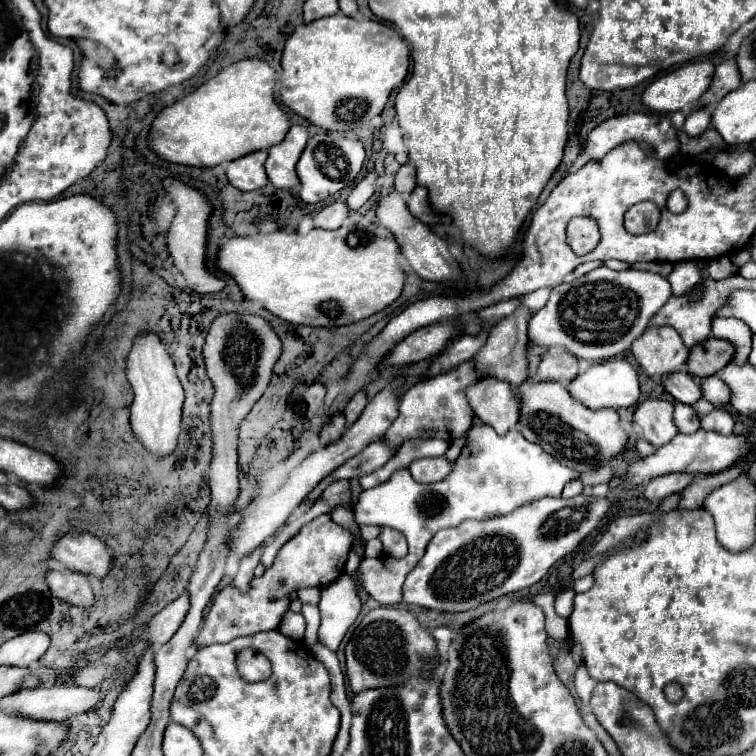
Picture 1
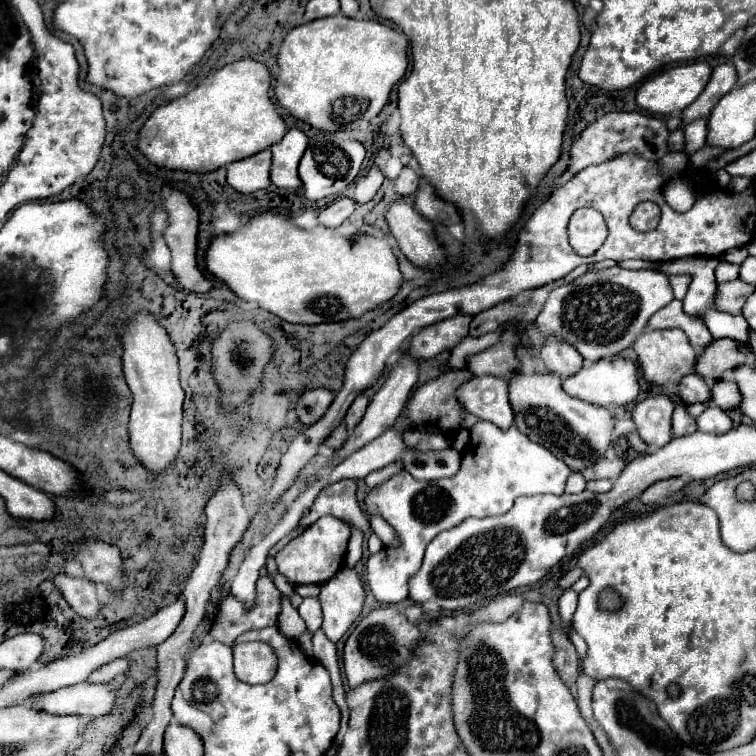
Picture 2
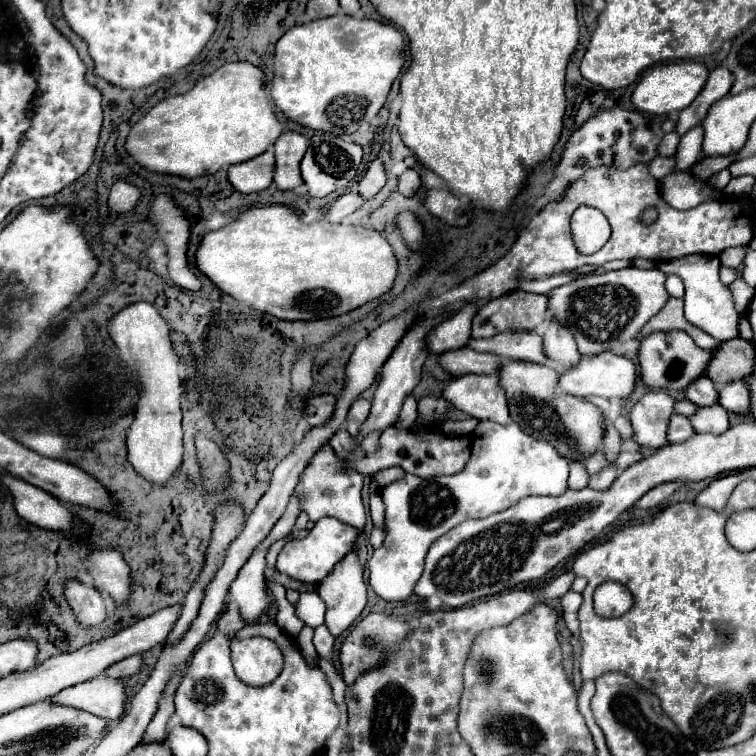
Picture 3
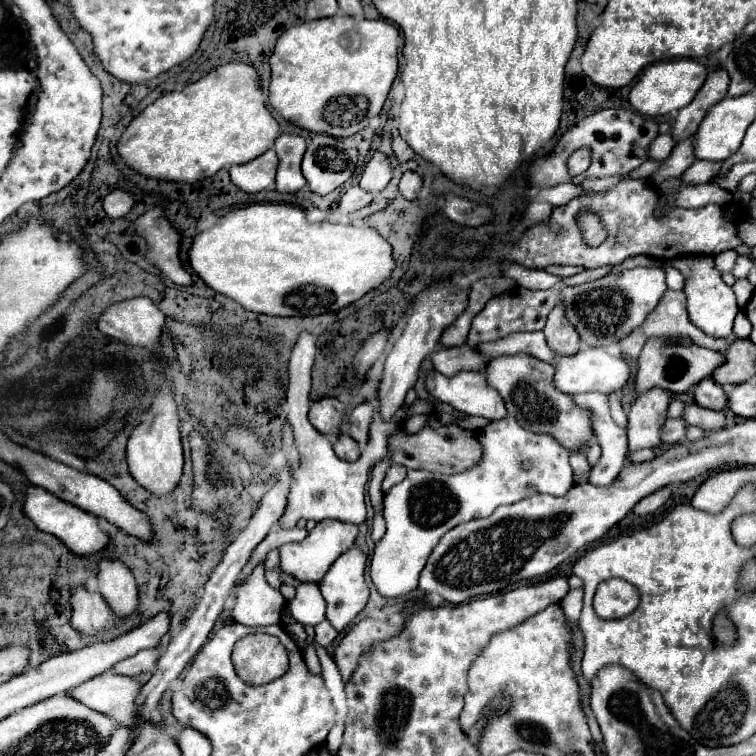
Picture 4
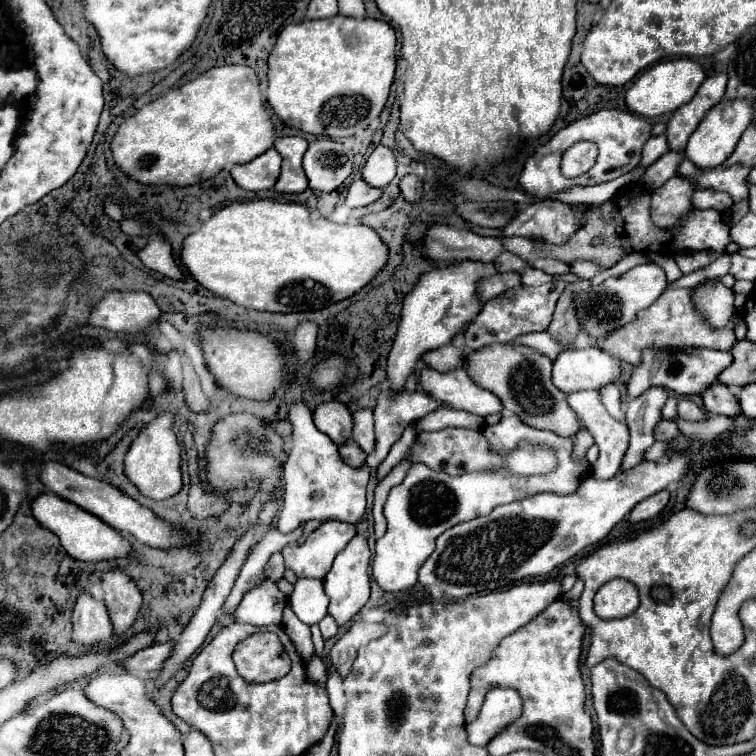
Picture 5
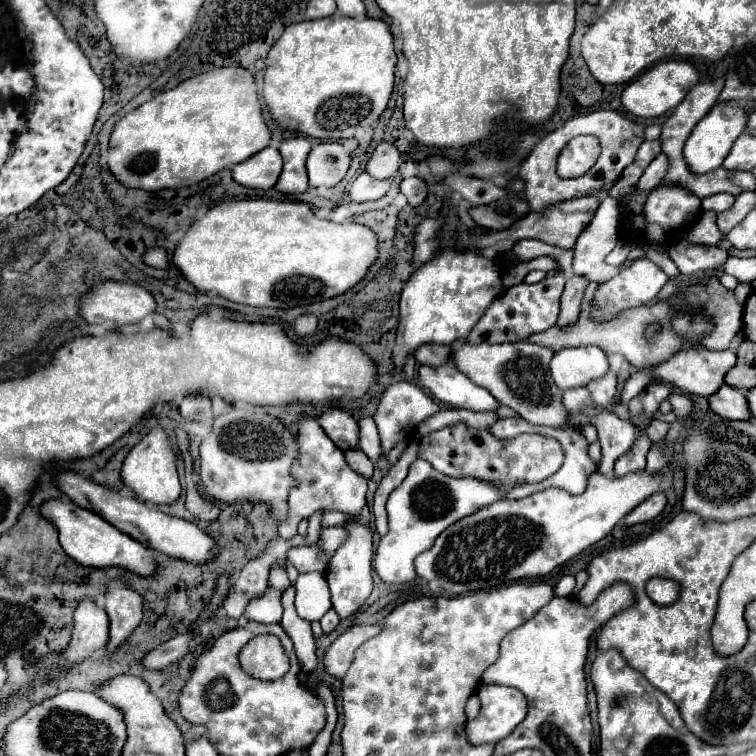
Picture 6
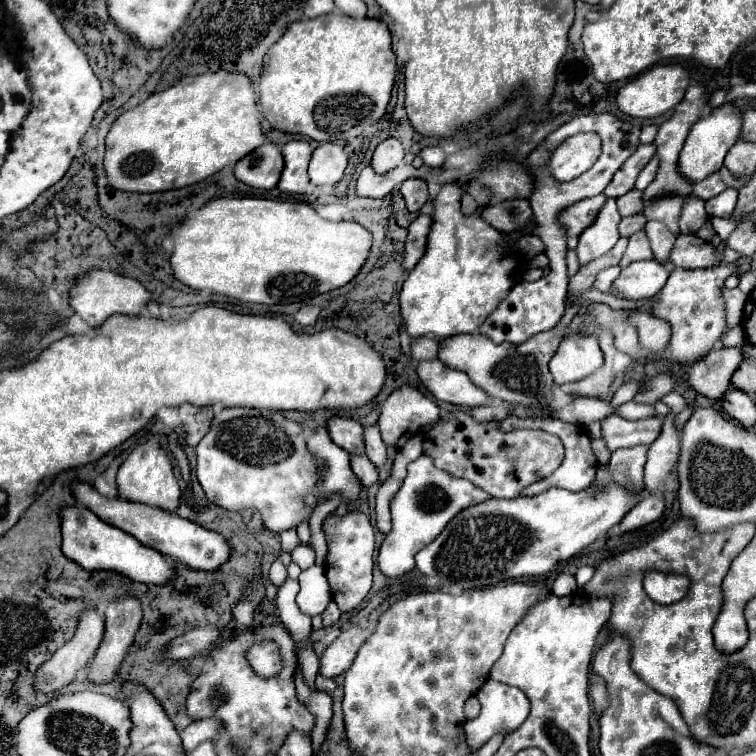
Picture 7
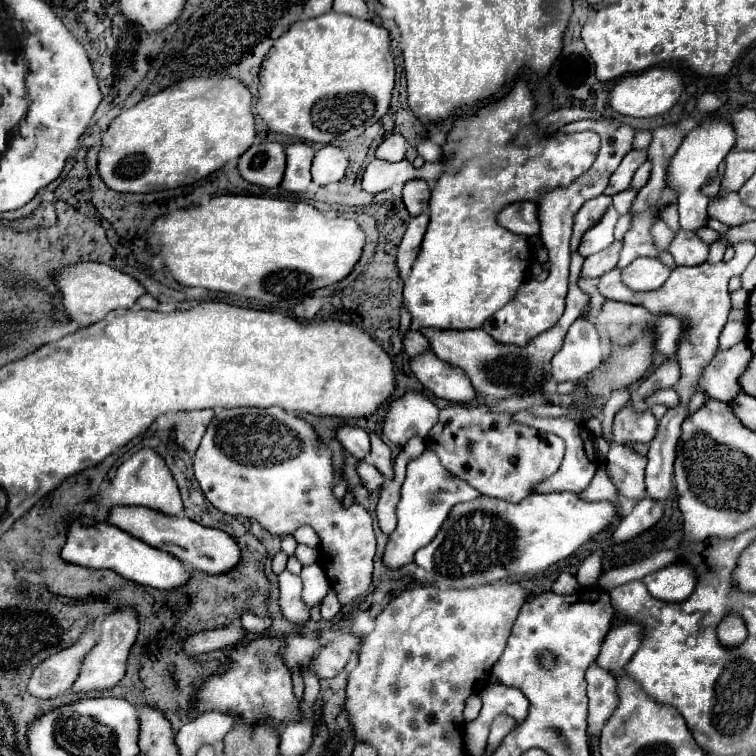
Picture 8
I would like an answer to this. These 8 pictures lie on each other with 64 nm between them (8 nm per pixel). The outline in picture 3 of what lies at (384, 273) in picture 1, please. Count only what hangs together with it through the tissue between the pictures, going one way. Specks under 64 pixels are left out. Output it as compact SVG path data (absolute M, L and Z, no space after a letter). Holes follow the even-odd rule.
M280 204L250 208L224 228L208 232L196 250L196 268L234 300L282 320L342 316L386 294L398 274L392 246L380 236L380 232L364 226L328 224L328 220L304 224L294 210Z

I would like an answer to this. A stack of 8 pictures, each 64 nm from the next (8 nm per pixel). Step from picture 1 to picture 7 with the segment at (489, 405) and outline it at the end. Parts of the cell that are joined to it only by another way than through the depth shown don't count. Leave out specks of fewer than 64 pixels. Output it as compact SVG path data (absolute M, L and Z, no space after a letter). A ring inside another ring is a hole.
M440 360L418 362L416 374L436 400L450 402L462 408L476 408L476 406L488 404L486 392L476 388L464 372L452 370Z

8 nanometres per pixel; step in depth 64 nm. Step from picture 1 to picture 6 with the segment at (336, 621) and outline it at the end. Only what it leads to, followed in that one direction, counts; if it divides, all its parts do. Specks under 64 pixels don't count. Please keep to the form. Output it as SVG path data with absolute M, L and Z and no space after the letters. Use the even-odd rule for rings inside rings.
M358 518L348 520L344 524L344 530L348 532L348 536L344 544L332 554L326 568L326 580L332 592L332 608L340 614L340 618L354 614L372 592L372 530L360 524Z

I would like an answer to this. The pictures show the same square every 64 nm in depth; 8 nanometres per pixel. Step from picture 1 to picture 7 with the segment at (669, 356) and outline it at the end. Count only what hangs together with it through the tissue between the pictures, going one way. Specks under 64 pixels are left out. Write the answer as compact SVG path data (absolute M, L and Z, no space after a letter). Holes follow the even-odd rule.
M742 346L718 348L682 370L686 374L686 380L698 394L720 400L732 388L730 378L738 370L742 354ZM626 382L626 384L622 384L616 392L614 392L614 396L612 396L612 400L610 400L610 406L612 408L618 408L618 406L622 406L624 402L630 402L634 396L636 396L636 392L638 392L638 382Z

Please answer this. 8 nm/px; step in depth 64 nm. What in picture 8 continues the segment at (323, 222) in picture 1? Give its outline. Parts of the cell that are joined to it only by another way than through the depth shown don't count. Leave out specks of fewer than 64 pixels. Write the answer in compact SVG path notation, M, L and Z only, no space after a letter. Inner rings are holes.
M374 158L362 178L362 188L370 194L378 194L382 190L388 190L392 184L404 184L406 180L420 178L424 170L416 170L410 162L386 162L380 158Z

